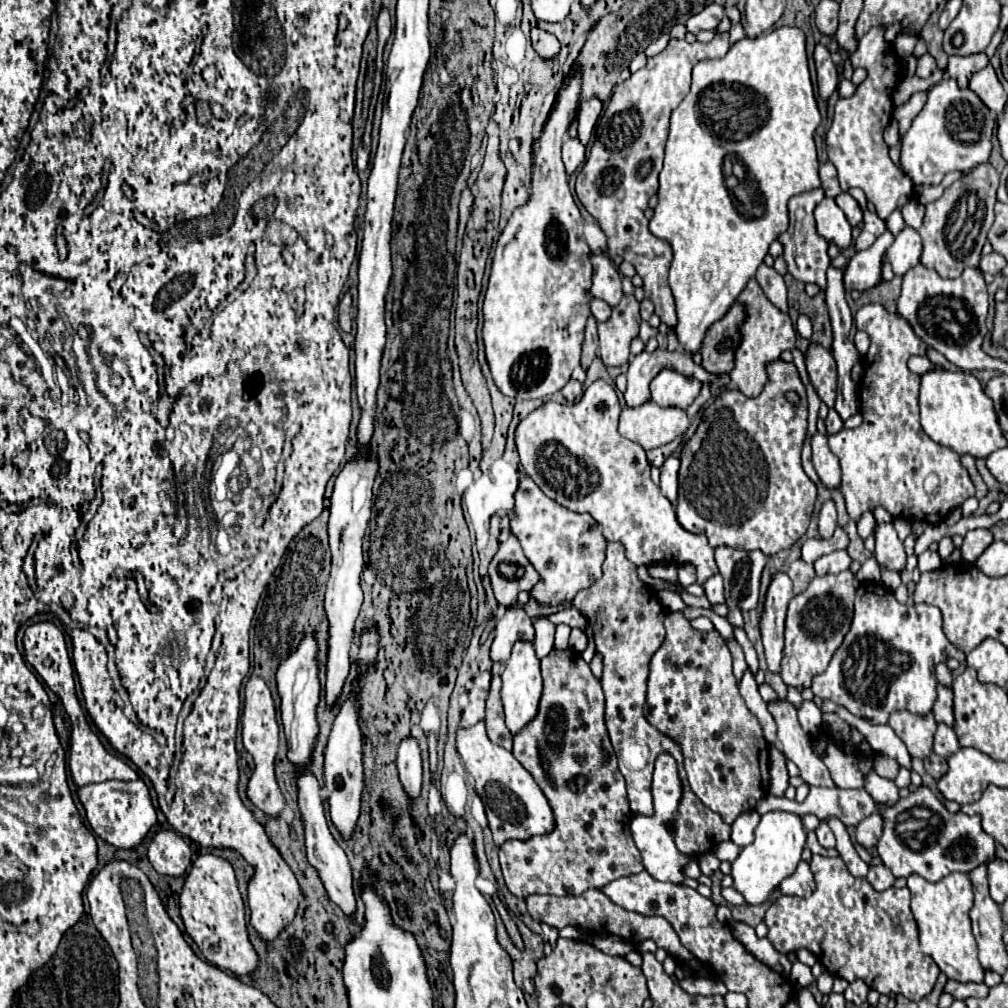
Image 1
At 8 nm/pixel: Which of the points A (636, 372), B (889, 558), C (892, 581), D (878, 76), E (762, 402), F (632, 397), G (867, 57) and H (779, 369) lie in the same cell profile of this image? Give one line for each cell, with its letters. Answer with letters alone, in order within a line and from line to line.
A F
B
C
D G
E H

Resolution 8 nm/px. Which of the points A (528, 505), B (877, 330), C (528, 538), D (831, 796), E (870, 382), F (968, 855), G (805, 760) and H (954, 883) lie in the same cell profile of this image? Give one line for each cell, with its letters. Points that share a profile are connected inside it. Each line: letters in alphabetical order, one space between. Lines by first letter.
A C
B E
D
F
G
H

